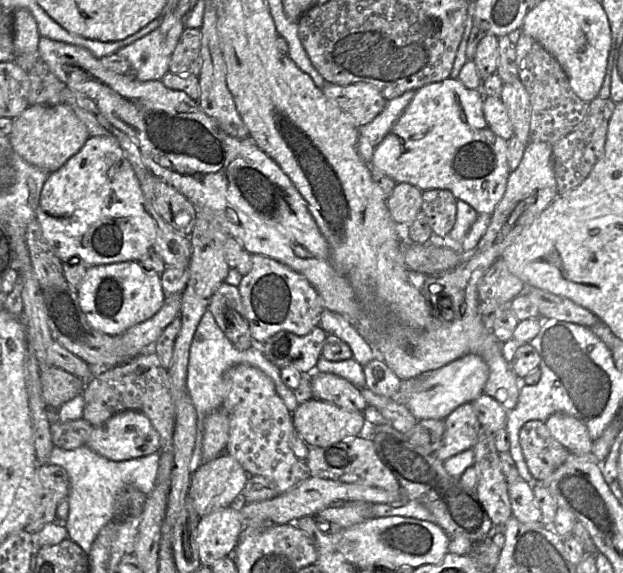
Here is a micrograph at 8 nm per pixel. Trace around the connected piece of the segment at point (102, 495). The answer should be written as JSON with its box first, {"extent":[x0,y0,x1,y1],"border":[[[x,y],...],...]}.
{"extent":[47,445,160,554],"border":[[[87,445],[71,450],[53,447],[47,464],[63,467],[69,476],[69,513],[65,522],[68,539],[78,544],[87,554],[101,528],[116,517],[116,500],[119,490],[125,485],[135,485],[148,494],[154,487],[160,452],[149,455],[115,461],[105,458]]]}

